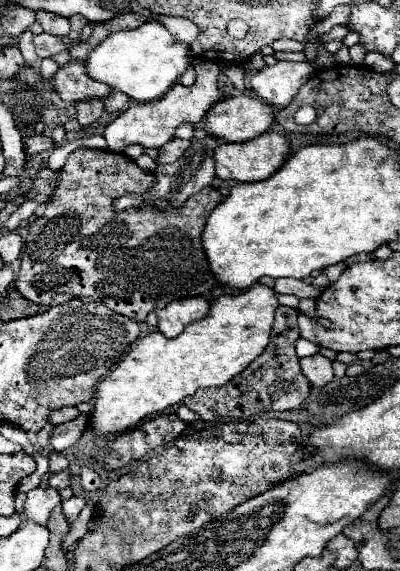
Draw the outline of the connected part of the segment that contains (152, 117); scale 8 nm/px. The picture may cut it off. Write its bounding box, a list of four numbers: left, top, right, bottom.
[103,60,223,152]

